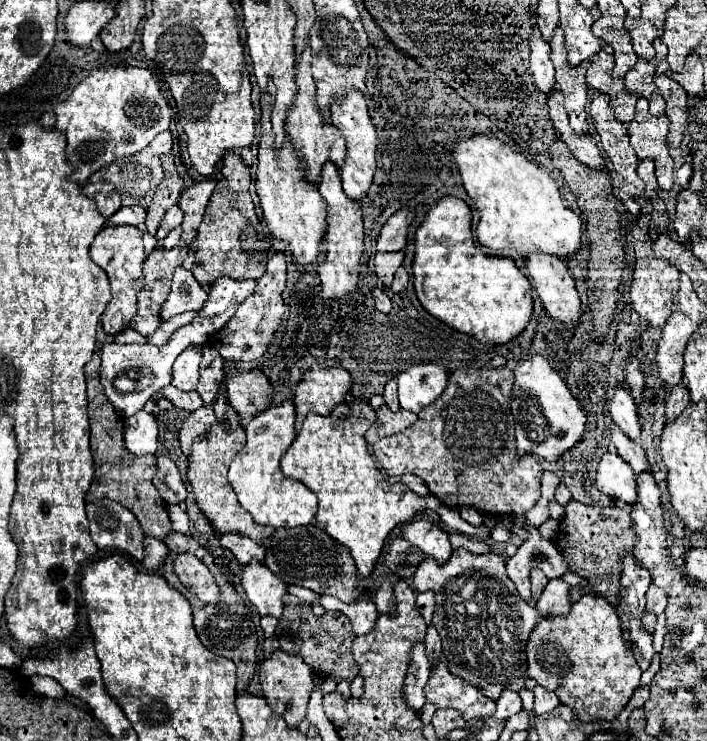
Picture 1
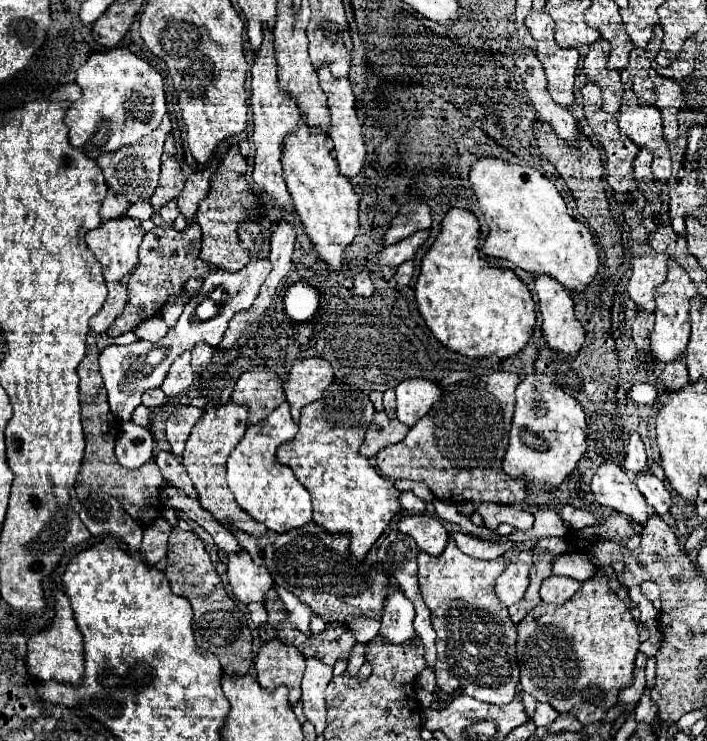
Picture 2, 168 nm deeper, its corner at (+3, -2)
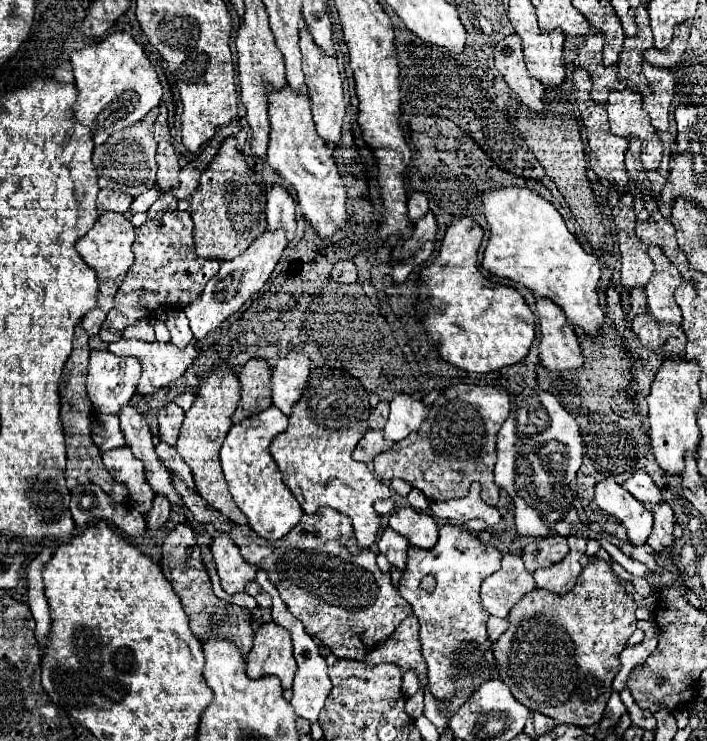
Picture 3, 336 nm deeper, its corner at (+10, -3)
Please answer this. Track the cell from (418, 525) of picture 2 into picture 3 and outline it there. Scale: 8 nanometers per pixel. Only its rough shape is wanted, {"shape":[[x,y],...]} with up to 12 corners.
{"shape":[[399,508],[389,526],[411,546],[437,544],[437,522],[425,512]]}

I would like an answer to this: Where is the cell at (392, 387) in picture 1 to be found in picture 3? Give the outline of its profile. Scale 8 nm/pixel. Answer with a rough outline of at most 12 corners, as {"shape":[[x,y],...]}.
{"shape":[[379,402],[371,412],[369,428],[383,428],[389,404]]}

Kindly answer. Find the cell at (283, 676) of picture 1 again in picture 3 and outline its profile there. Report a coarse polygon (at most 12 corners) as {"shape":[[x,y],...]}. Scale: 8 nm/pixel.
{"shape":[[263,624],[247,654],[247,676],[273,674],[291,688],[289,630]]}

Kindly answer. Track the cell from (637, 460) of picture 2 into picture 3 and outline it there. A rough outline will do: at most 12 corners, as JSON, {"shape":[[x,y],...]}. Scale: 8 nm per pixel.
{"shape":[[645,472],[623,486],[645,506],[661,504],[661,492]]}

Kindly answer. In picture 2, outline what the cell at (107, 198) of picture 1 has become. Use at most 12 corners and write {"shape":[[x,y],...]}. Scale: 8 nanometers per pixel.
{"shape":[[112,189],[100,203],[102,221],[124,215],[130,203]]}

